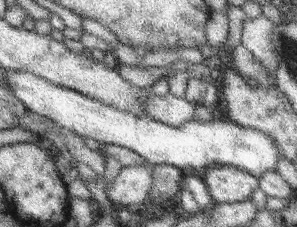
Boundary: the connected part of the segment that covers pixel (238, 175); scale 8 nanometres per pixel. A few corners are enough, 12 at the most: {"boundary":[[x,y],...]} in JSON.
{"boundary":[[234,166],[204,172],[215,203],[251,199],[259,179]]}

